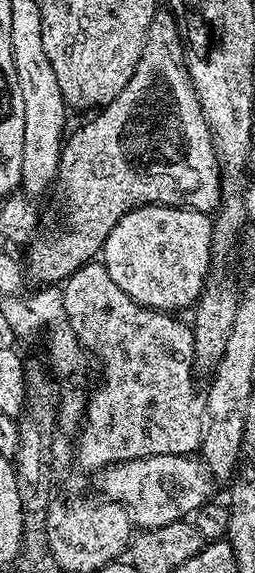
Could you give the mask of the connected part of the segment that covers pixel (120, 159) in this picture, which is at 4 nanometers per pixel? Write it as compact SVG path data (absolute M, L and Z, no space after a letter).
M157 16L152 19L148 29L148 38L142 48L142 56L134 68L134 76L130 76L130 84L118 92L118 96L113 102L99 111L97 118L89 120L85 126L80 127L72 136L65 141L64 150L60 153L60 163L54 183L55 189L60 189L60 202L64 205L64 211L60 214L60 230L48 230L37 233L35 237L27 243L28 255L22 258L22 266L27 277L33 278L36 284L60 284L70 277L78 268L82 268L87 262L93 261L103 251L106 236L110 234L110 228L126 212L130 212L141 204L155 204L158 206L189 206L191 210L197 210L206 215L211 215L220 205L220 168L216 161L216 148L212 143L212 133L208 127L206 116L200 107L200 98L196 95L196 89L192 83L192 78L188 75L188 63L186 61L186 46L178 33L178 26L171 17L163 18Z

